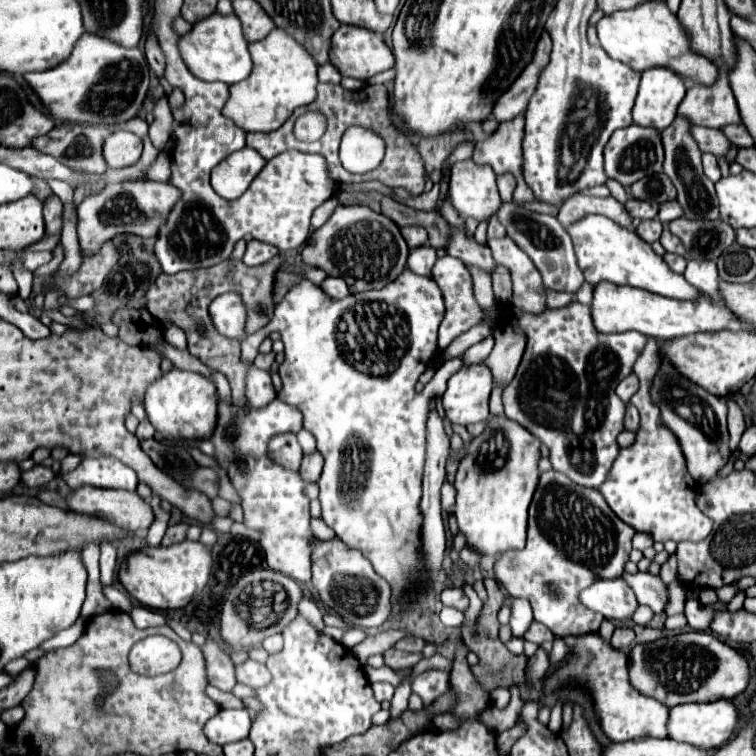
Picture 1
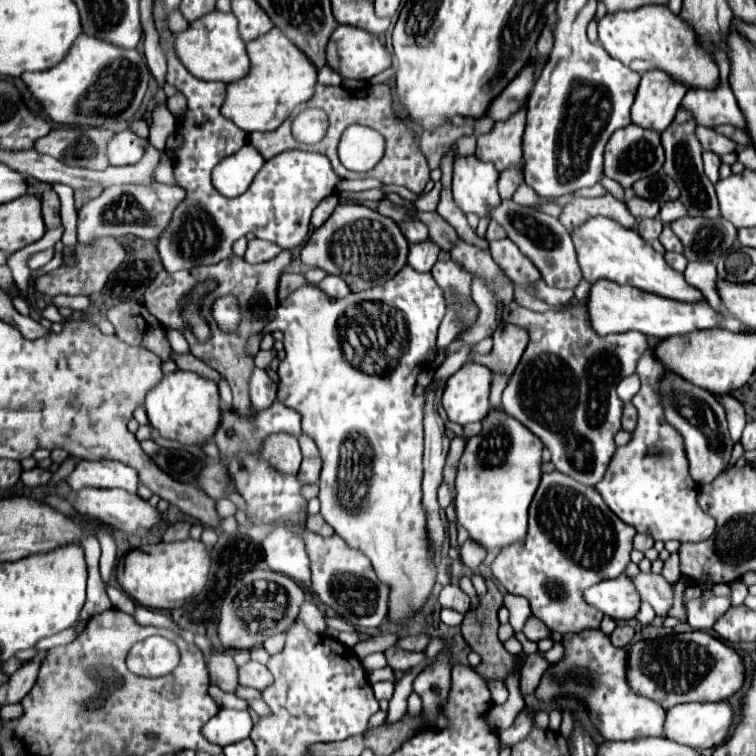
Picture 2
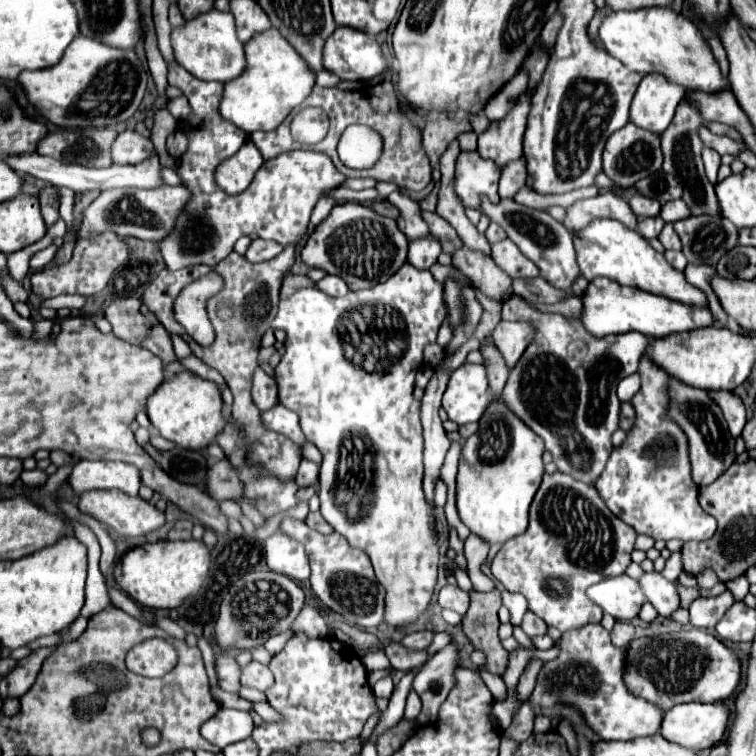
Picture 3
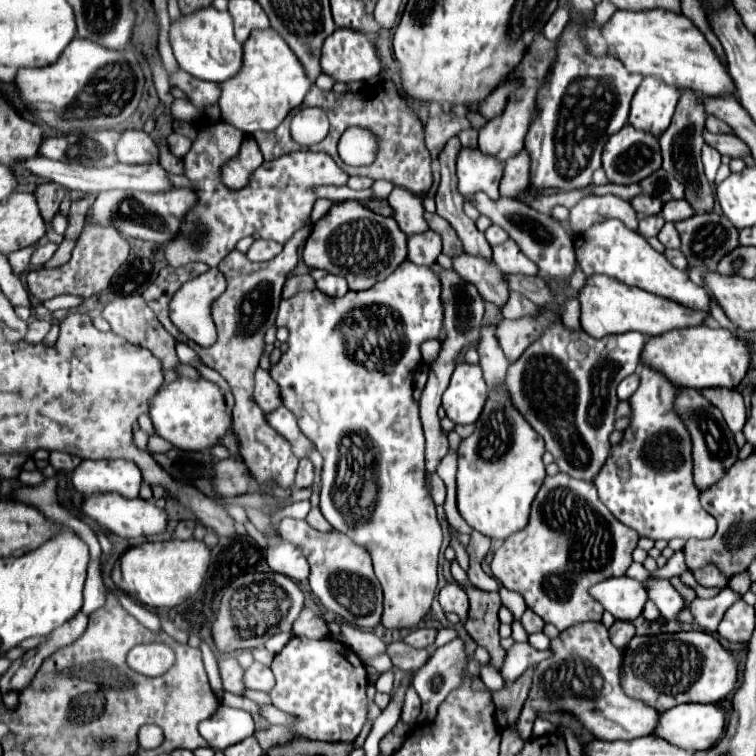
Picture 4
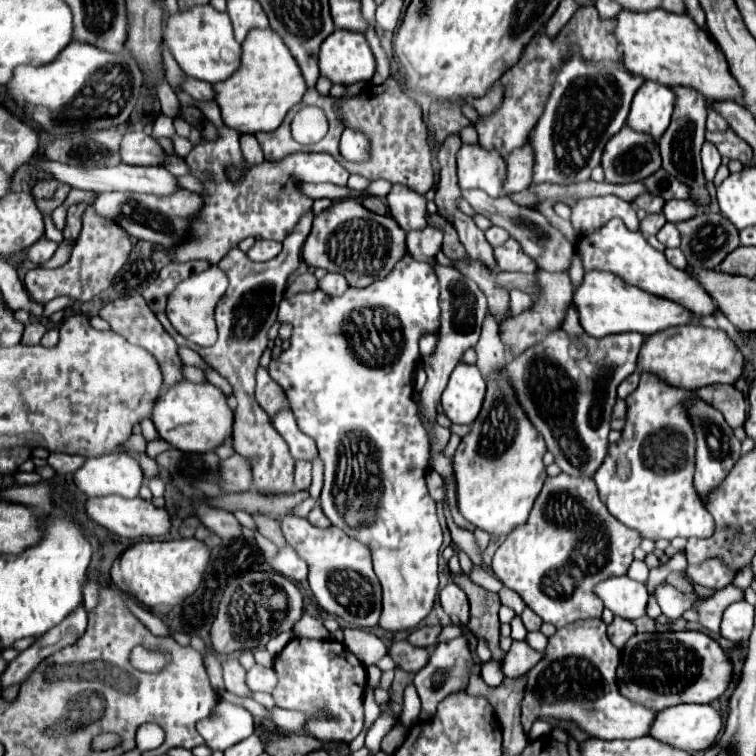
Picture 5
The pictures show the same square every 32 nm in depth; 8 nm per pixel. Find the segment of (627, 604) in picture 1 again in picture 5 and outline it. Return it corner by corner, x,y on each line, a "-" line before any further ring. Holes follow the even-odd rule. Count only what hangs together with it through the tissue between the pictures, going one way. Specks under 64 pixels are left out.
628,576
608,578
600,584
596,584
594,594
602,600
604,608
612,610
614,616
636,620
646,614
646,602
648,602
648,590
642,582
636,582

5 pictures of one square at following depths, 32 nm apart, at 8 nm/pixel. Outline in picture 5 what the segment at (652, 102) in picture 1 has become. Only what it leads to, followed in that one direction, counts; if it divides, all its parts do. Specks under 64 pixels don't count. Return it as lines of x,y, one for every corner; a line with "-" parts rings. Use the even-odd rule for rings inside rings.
646,80
636,92
636,98
632,100
628,126
658,140
670,124
674,102
676,94
670,86

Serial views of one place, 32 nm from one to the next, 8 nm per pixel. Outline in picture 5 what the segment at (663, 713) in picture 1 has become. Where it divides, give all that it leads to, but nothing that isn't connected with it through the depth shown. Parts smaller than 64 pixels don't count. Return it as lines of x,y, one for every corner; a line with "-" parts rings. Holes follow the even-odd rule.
584,620
574,622
570,626
560,628
550,640
546,648
546,658
542,658
528,674
528,688
526,698
522,702
522,728
524,734
530,732
530,726
536,718
562,718
562,720
574,720
584,732
588,732
594,738
600,740
630,740
646,736
654,722
654,710
648,710
646,706
640,706
638,702
630,702
620,694
616,670
620,664
620,650
612,646
606,634
606,624
602,620

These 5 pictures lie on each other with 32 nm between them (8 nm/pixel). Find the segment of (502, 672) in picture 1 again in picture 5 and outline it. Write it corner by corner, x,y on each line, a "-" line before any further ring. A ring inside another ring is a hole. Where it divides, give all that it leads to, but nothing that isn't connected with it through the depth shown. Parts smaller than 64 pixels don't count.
466,574
464,576
452,576
452,580
468,594
470,600
470,620
466,624
466,628
476,636
476,638
484,638
490,652
492,652
492,660
502,662
504,652
498,646
498,638
500,638
500,620
498,620
498,608
500,608
500,598
494,592
488,592
472,582
464,582
470,580

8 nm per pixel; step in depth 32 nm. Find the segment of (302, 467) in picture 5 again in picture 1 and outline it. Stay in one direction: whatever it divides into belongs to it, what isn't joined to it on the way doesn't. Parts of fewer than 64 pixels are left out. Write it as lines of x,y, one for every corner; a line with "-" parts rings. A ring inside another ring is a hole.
318,450
312,454
304,454
302,466
300,466
302,480
304,482
318,482
320,474
322,474
322,466
324,466
324,460
322,460
322,454

